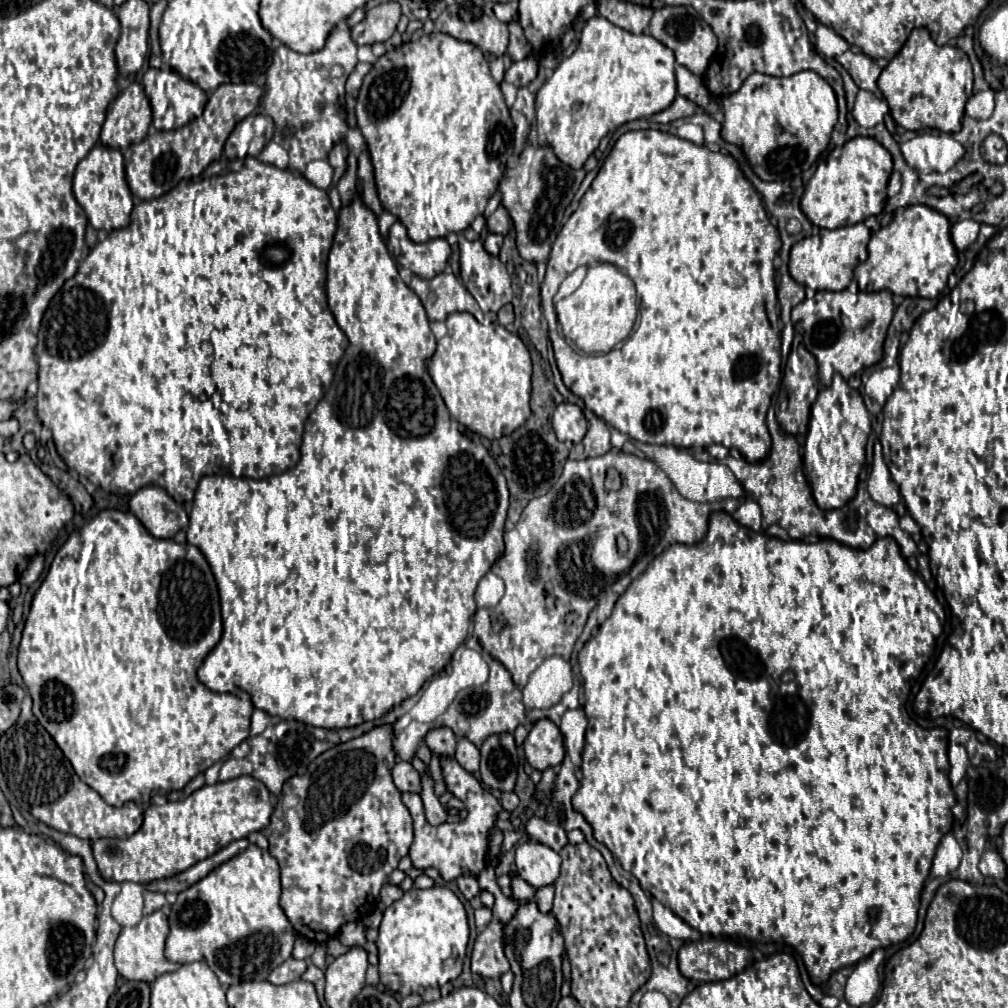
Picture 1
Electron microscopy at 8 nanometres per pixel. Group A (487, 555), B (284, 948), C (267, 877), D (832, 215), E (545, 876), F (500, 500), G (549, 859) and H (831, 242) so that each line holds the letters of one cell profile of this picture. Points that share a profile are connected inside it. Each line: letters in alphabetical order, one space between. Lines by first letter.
A F
B C
D
E G
H

